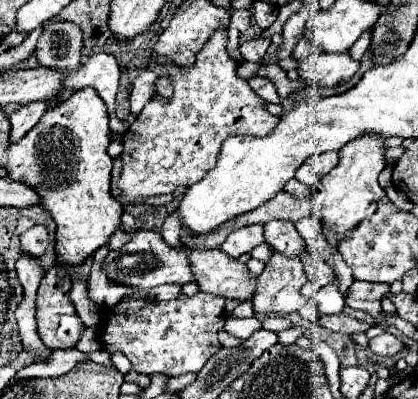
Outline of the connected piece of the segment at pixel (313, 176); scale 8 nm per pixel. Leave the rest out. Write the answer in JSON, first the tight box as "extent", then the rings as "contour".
{"extent":[296,153,338,185],"contour":[[[322,153],[320,157],[308,157],[296,171],[296,179],[304,185],[320,185],[320,179],[338,165],[338,153]]]}

